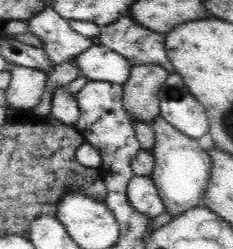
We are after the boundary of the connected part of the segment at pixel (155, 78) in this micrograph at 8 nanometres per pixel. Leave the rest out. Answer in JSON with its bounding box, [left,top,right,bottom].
[122,64,168,125]

